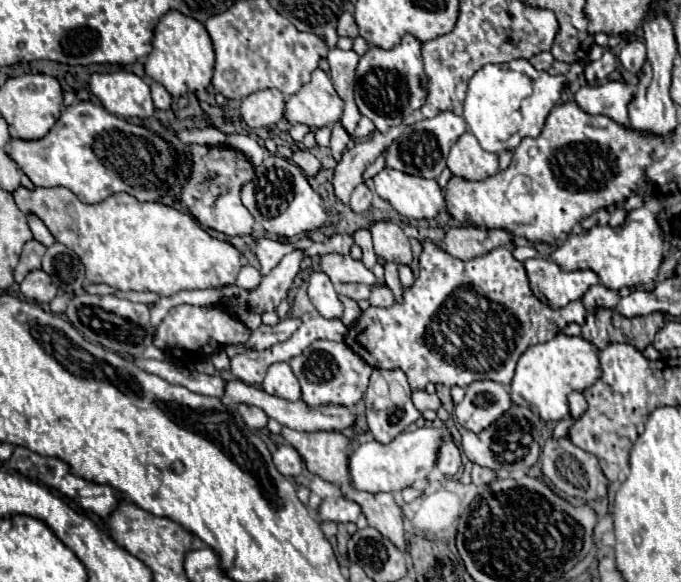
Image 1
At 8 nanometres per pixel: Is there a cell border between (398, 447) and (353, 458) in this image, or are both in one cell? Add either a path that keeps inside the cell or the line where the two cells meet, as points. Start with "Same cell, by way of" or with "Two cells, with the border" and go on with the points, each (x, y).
Same cell, by way of (377, 459)

